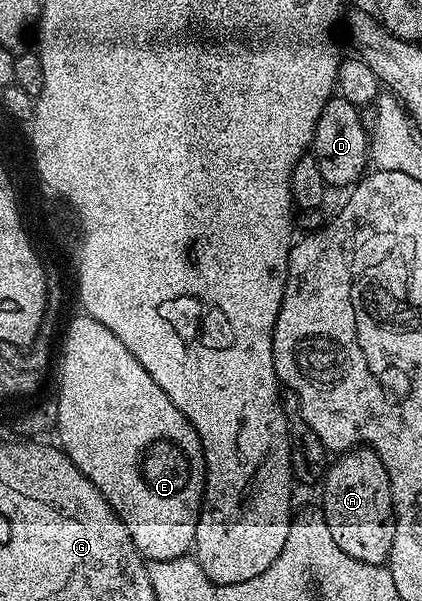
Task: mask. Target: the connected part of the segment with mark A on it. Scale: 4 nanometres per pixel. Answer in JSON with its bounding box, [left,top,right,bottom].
[319,446,395,565]

